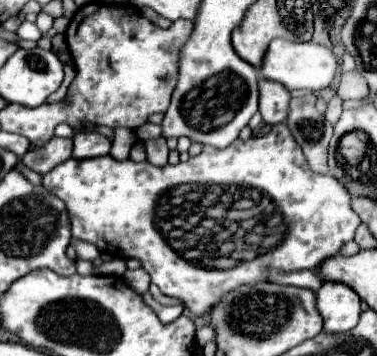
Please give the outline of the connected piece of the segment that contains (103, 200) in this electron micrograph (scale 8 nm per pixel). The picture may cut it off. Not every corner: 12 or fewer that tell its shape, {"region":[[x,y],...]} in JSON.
{"region":[[285,123],[155,167],[67,159],[75,239],[203,317],[359,217]]}

